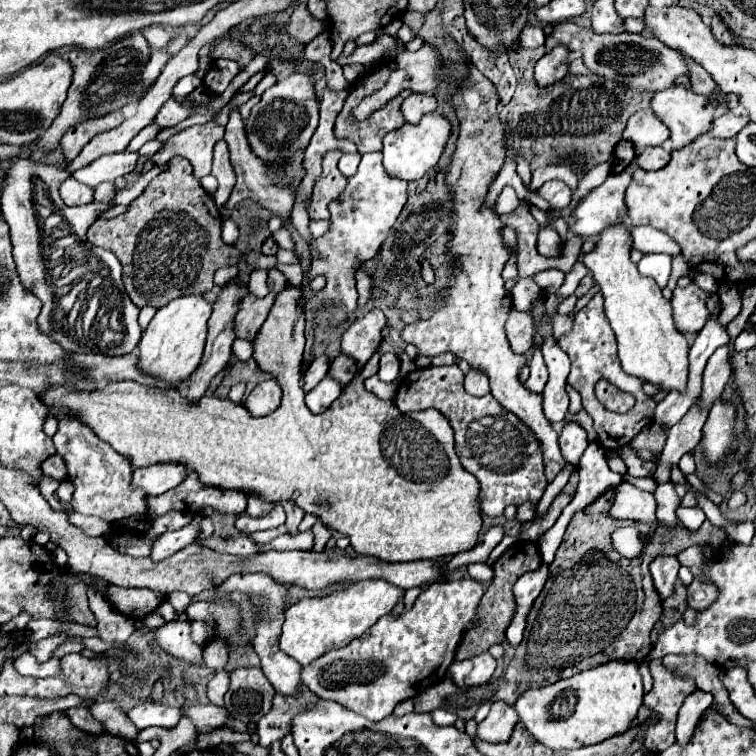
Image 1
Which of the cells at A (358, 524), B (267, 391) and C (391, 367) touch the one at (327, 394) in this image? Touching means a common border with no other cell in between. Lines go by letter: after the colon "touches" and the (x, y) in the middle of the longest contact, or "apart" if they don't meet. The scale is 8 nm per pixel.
A: touches (325, 409)
B: apart
C: apart

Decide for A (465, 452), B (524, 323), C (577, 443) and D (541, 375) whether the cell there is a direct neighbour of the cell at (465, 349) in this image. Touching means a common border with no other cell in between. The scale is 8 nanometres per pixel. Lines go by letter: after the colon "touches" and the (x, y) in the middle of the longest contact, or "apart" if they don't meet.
A: touches (542, 457)
B: touches (507, 339)
C: touches (560, 450)
D: touches (530, 390)

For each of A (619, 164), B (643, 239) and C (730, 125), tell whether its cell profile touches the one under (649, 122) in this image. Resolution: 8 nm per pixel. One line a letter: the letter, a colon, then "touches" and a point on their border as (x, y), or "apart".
A: touches (632, 144)
B: apart
C: apart

